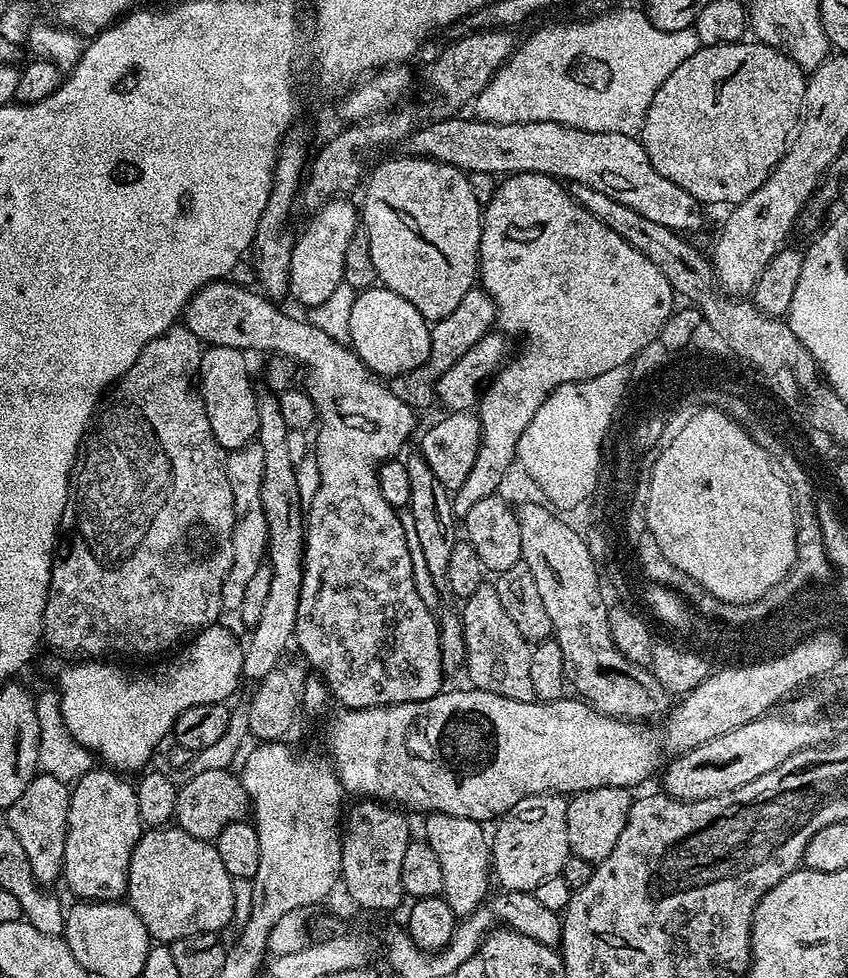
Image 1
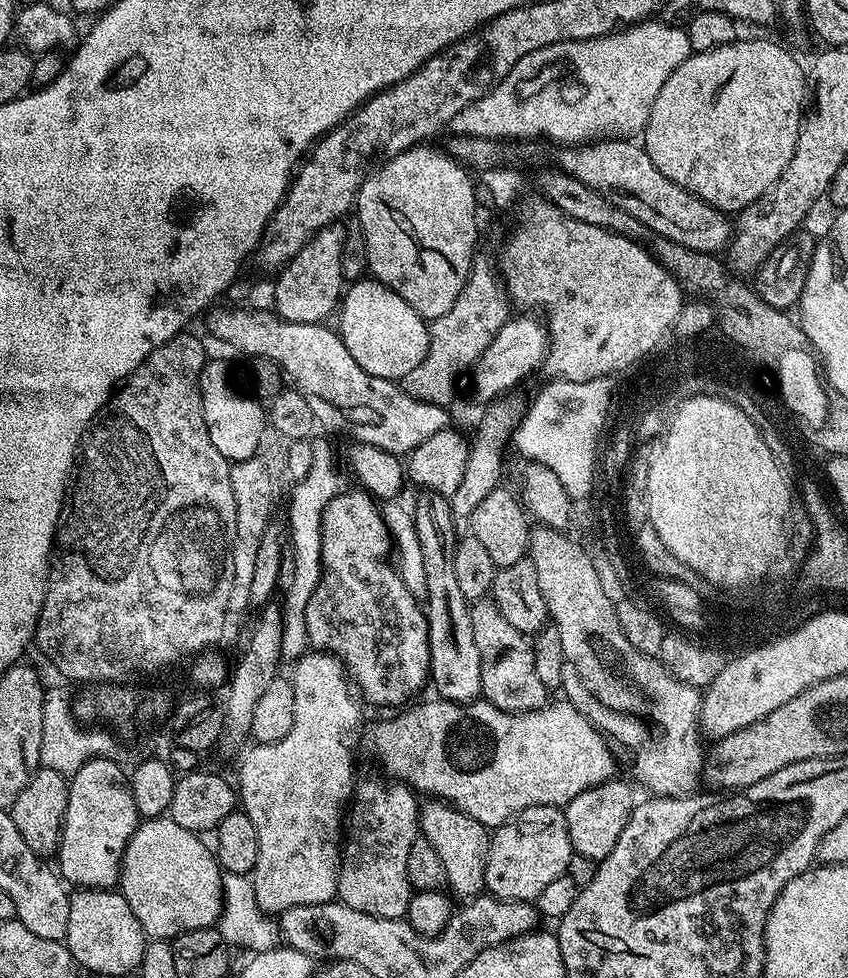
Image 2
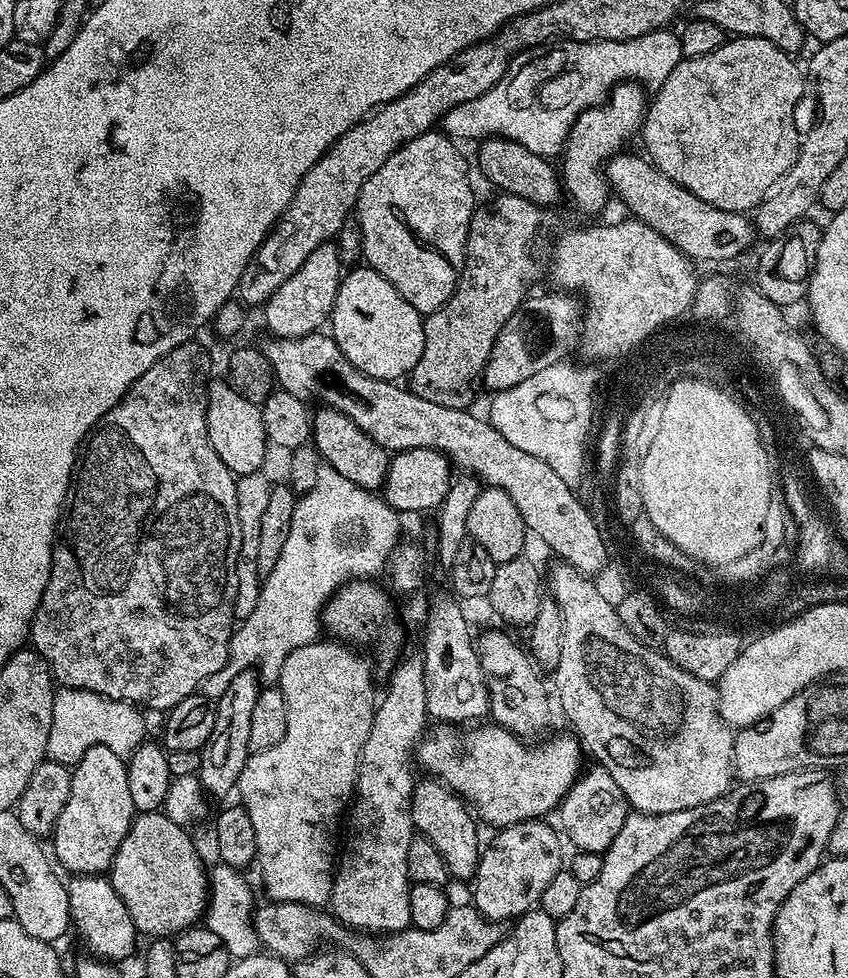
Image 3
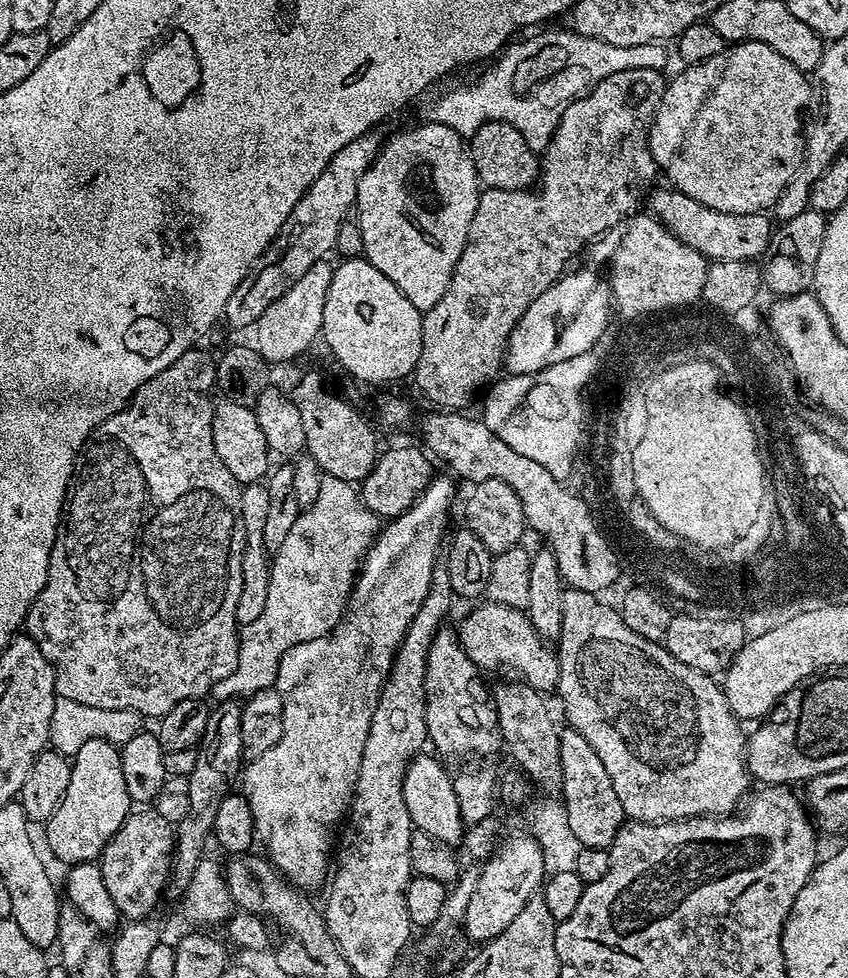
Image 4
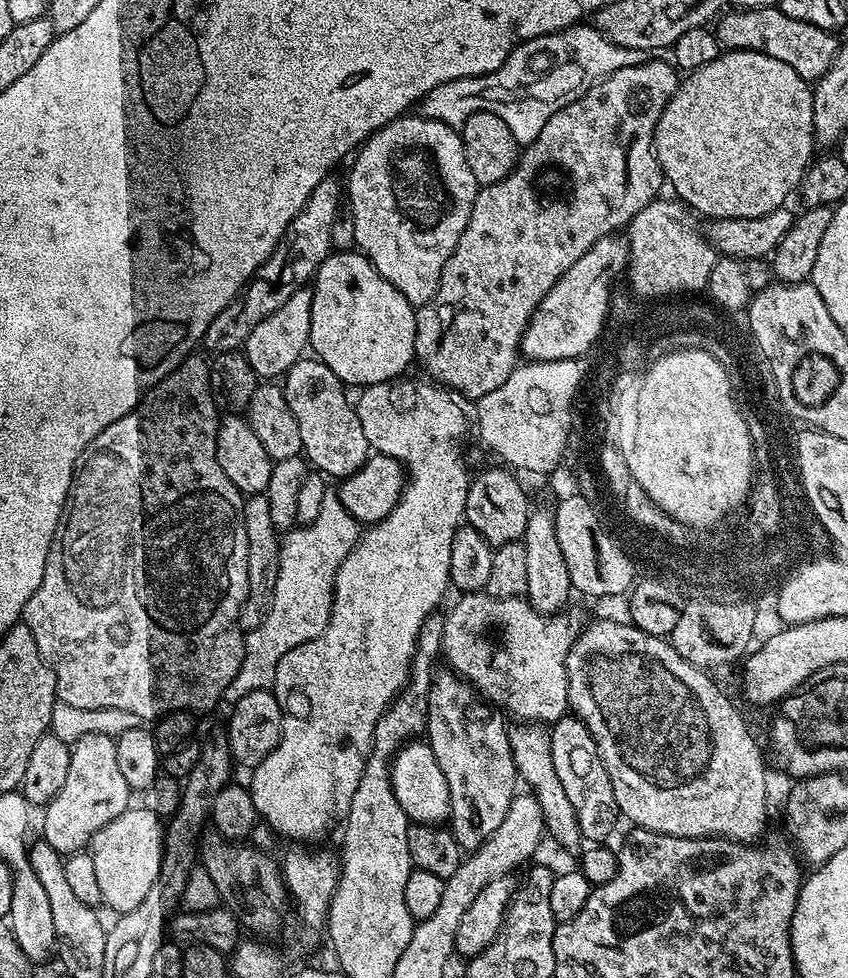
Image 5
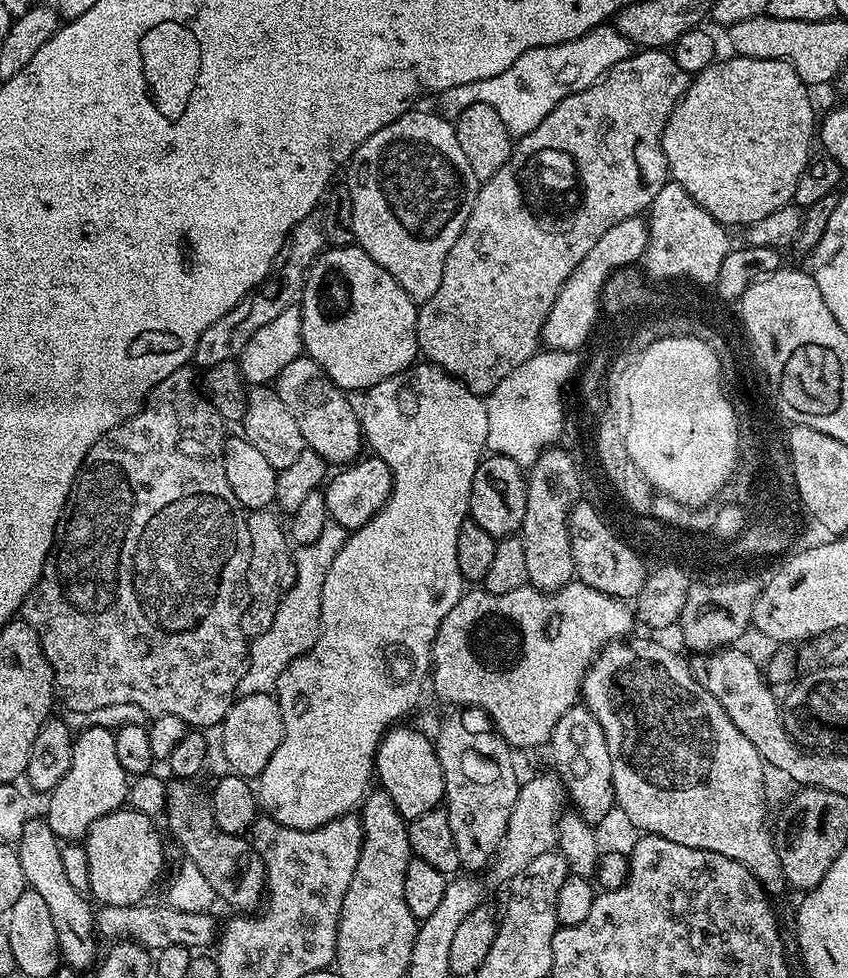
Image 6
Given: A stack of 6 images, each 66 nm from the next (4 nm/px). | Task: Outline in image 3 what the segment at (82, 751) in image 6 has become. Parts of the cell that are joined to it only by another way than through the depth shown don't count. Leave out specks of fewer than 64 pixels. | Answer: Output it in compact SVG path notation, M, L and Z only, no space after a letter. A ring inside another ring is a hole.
M90 746L72 768L70 798L66 798L66 806L62 806L62 814L56 820L50 840L56 847L55 863L61 869L64 867L68 874L94 876L107 873L136 815L134 801L130 799L125 757L114 754L114 750L106 746Z

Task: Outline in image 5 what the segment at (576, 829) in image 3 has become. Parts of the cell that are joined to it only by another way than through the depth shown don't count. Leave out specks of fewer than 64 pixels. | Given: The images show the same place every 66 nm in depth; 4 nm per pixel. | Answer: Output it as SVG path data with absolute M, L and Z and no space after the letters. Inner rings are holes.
M566 714L551 725L550 733L555 769L571 805L574 806L583 839L588 842L607 841L607 836L611 834L616 820L618 821L614 786L590 730L575 714Z

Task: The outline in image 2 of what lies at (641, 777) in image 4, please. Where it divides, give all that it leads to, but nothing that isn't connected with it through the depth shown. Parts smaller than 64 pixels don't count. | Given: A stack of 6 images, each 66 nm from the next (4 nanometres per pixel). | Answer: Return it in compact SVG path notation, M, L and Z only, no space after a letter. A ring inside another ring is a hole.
M536 526L531 529L528 537L528 556L532 561L534 570L538 570L538 586L542 589L542 598L546 598L546 606L548 607L548 615L551 623L558 630L558 635L562 638L562 658L564 665L562 666L562 692L565 692L567 703L572 704L576 709L586 717L591 724L596 725L601 732L607 734L613 741L617 740L624 748L632 751L632 776L631 779L637 785L641 784L644 788L649 788L653 797L658 796L686 796L697 791L696 783L701 783L702 769L706 759L706 748L700 745L701 729L698 727L700 718L700 702L702 699L701 689L690 686L686 682L678 682L678 678L671 676L665 670L664 665L653 656L647 656L645 652L640 652L630 642L630 638L624 632L623 624L618 622L615 617L614 610L609 609L609 600L603 593L600 585L600 575L596 572L596 565L588 553L575 539L564 536L565 534L559 528L546 528Z

